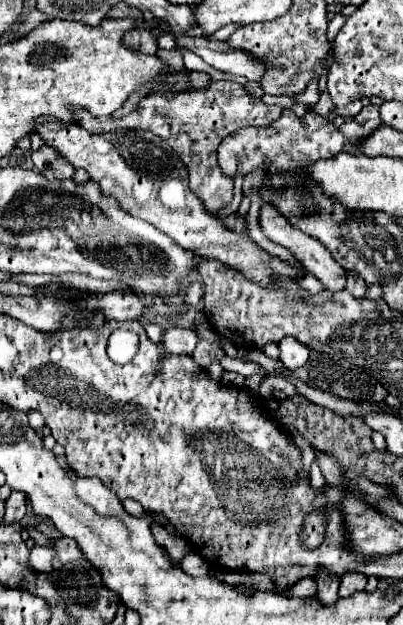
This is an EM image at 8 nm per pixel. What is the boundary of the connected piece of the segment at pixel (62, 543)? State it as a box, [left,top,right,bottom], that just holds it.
[54,537,82,563]

